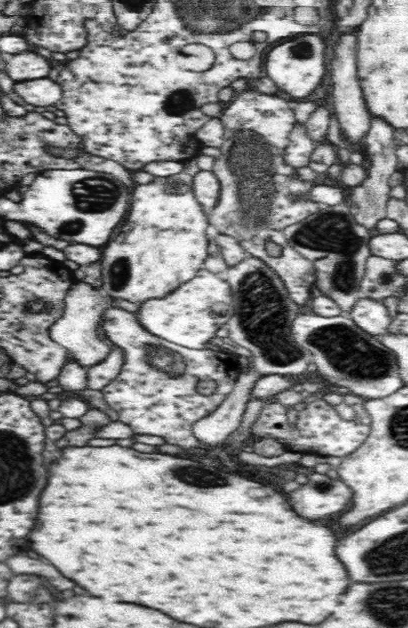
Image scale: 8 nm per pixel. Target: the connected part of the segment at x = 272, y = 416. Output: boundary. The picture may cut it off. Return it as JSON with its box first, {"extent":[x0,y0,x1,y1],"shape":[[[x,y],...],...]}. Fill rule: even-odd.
{"extent":[249,395,371,458],"shape":[[[318,395],[311,403],[297,407],[294,417],[297,418],[295,424],[289,421],[289,413],[286,406],[273,401],[269,404],[263,404],[261,414],[251,430],[249,430],[249,442],[273,438],[275,442],[283,444],[286,450],[291,452],[301,452],[301,454],[316,454],[317,456],[337,456],[343,458],[354,453],[361,444],[365,443],[367,436],[371,432],[371,415],[365,409],[366,398],[357,398],[357,416],[352,420],[343,419],[337,411],[328,404],[321,395]]]}

